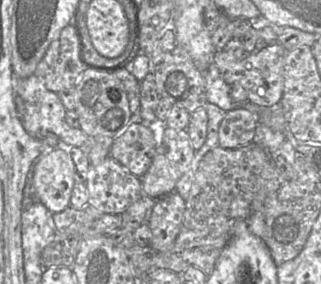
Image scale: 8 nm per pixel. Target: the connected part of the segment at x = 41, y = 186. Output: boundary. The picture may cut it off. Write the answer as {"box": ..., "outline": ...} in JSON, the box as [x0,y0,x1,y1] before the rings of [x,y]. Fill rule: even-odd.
{"box":[30,147,75,212],"outline":[[[67,147],[45,150],[35,161],[30,177],[38,200],[50,212],[61,212],[70,206],[75,178]]]}

